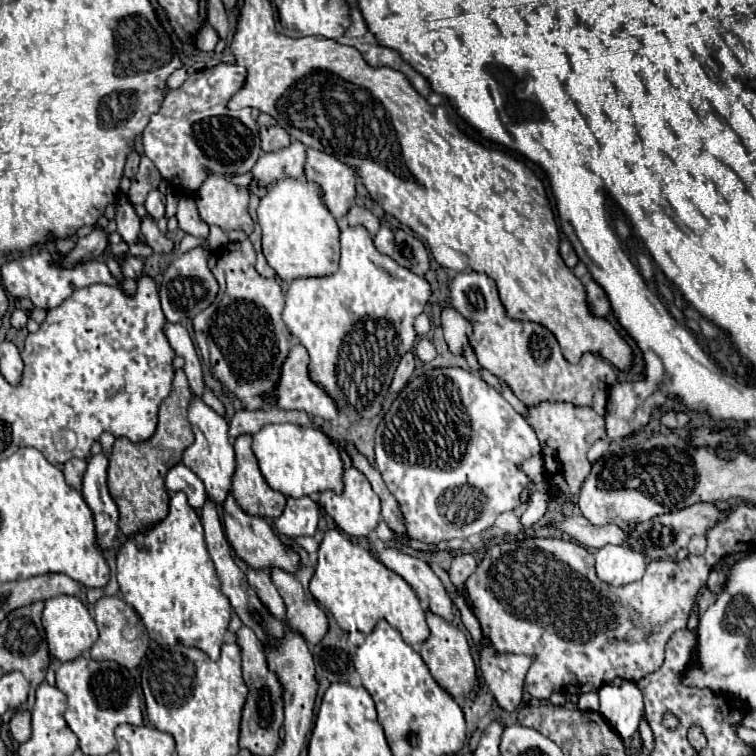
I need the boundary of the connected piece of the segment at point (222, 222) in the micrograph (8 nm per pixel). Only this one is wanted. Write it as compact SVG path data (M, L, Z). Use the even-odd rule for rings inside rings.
M210 175L196 193L200 217L220 229L240 229L252 233L254 223L248 215L248 191L230 183L226 177Z

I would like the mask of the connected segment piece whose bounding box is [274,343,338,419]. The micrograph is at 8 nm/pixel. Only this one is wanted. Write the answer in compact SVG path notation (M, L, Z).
M296 343L282 365L280 385L274 391L276 405L280 409L304 409L310 417L336 419L338 407L318 383L308 375L308 351L304 345Z

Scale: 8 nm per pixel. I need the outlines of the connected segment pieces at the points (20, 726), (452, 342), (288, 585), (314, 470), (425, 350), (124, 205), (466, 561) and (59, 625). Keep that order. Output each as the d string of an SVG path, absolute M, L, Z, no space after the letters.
M22 709L12 717L10 733L16 743L24 743L26 739L30 739L30 711Z
M454 307L442 309L442 329L446 343L454 355L462 355L462 349L468 345L468 337L472 335L470 321L462 317L460 311L454 311Z
M272 567L270 577L286 605L286 627L302 635L308 643L318 643L328 631L328 619L316 599L302 589L300 581L292 573Z
M292 423L282 425L264 425L258 433L252 435L252 451L258 457L260 471L266 479L266 483L280 491L282 495L290 497L302 497L302 495L314 495L322 493L326 489L332 489L336 493L342 491L342 471L344 463L340 457L340 449L330 443L330 439L314 429L314 427L300 427Z
M422 337L422 339L418 341L416 349L414 349L414 355L416 355L422 363L430 363L430 361L436 357L436 349L434 349L434 345L432 345L426 337Z
M120 197L118 199L116 223L118 223L118 233L120 233L120 237L122 237L124 243L134 245L134 243L140 241L140 217L128 205L126 197Z
M456 555L454 559L452 559L452 567L450 567L450 571L448 571L448 575L450 575L450 581L456 585L456 589L460 591L460 595L464 597L464 601L466 601L466 605L472 609L472 603L470 603L470 599L468 599L468 595L466 595L466 579L474 573L474 569L476 569L476 559L472 557L472 555Z
M58 595L54 599L48 599L42 611L42 625L46 629L50 655L56 657L58 661L72 661L80 657L98 639L98 629L88 607L78 597L72 597L72 595Z

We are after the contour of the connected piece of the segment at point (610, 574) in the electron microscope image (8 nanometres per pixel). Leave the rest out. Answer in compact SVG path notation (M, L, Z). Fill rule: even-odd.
M606 545L596 551L596 575L608 585L622 587L638 581L646 571L646 557L624 545Z

